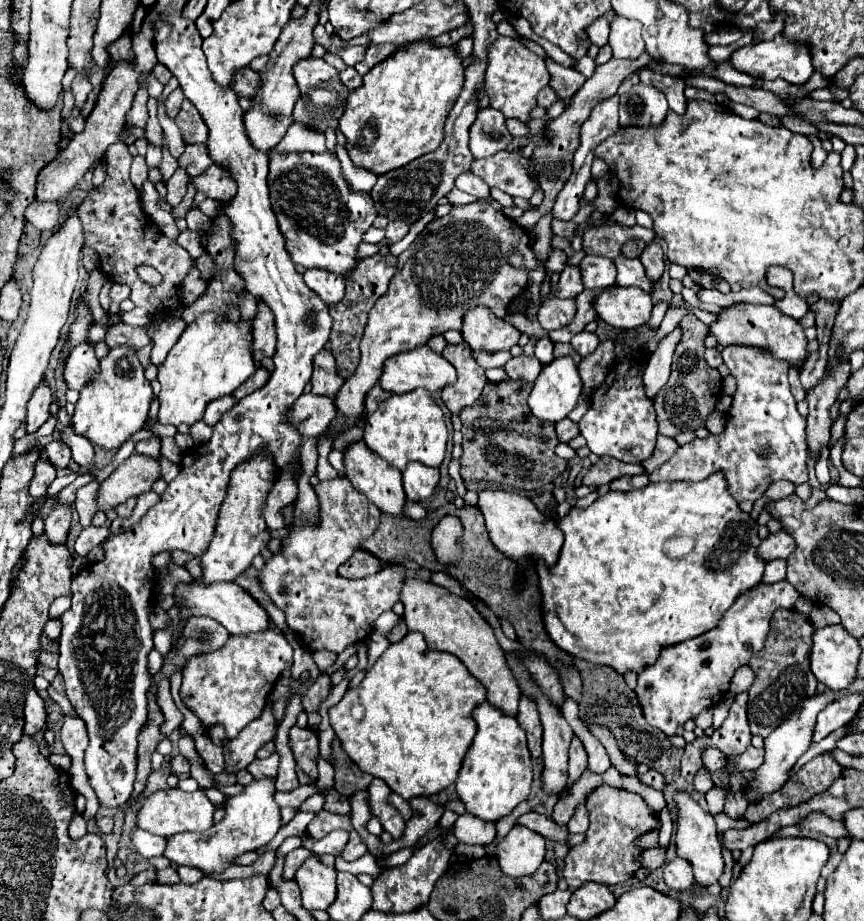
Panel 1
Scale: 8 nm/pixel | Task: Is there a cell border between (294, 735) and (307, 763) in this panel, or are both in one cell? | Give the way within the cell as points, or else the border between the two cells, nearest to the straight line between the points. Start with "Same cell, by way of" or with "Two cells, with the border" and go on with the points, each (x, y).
Same cell, by way of (297, 751)

